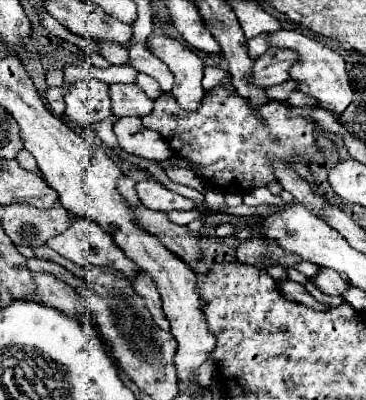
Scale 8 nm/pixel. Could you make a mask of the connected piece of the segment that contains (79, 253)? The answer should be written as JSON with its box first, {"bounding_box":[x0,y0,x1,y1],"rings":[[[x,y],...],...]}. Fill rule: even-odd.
{"bounding_box":[47,215,139,277],"rings":[[[73,215],[73,225],[69,225],[69,229],[63,231],[63,233],[59,233],[57,237],[51,237],[47,241],[47,245],[53,251],[57,251],[59,255],[63,255],[67,261],[71,261],[71,263],[75,263],[79,267],[87,267],[87,265],[109,265],[109,267],[113,267],[113,269],[117,269],[117,271],[121,271],[121,273],[125,273],[129,277],[133,277],[139,271],[139,267],[131,259],[125,257],[125,253],[115,245],[115,241],[111,239],[111,235],[105,233],[99,227],[97,221],[85,219],[81,215]]]}

